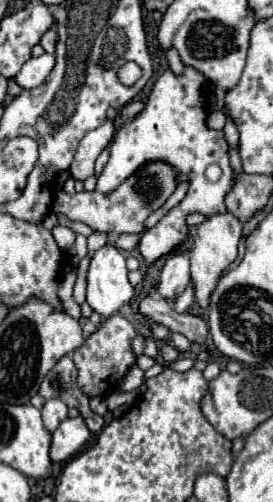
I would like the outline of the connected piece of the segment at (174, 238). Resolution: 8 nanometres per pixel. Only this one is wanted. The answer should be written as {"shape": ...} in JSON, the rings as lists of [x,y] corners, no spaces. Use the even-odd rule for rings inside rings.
{"shape":[[[186,66],[184,72],[180,76],[172,74],[170,70],[166,70],[154,84],[146,108],[132,120],[126,122],[112,138],[110,144],[110,160],[102,172],[102,176],[98,178],[96,190],[102,194],[110,194],[114,192],[130,174],[134,174],[134,170],[138,170],[138,166],[142,166],[142,162],[152,162],[158,158],[166,158],[166,162],[174,162],[174,166],[178,166],[178,180],[190,180],[190,190],[186,194],[186,198],[166,214],[166,218],[162,218],[156,228],[150,228],[142,234],[140,238],[140,252],[144,256],[144,260],[148,264],[152,264],[154,260],[158,260],[160,256],[168,254],[174,246],[178,246],[180,242],[184,242],[188,238],[188,226],[186,226],[186,216],[192,212],[210,216],[216,212],[226,212],[226,206],[222,202],[222,198],[226,196],[226,190],[230,190],[230,182],[234,182],[232,178],[232,168],[230,168],[230,160],[228,160],[228,142],[224,138],[222,130],[210,130],[206,126],[206,116],[210,112],[208,98],[204,92],[206,86],[206,78],[202,78],[202,74],[198,74],[198,70]],[[210,164],[218,164],[222,168],[222,176],[218,182],[208,182],[204,176],[204,170]]]}

